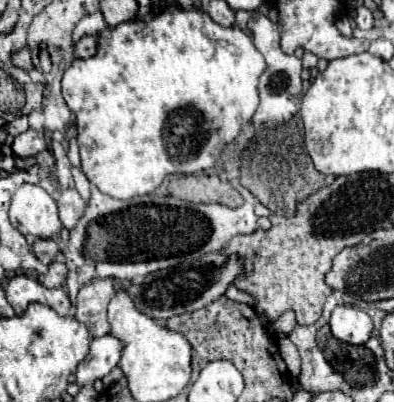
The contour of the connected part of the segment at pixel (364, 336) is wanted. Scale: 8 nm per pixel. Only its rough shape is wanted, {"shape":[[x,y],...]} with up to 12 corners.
{"shape":[[337,305],[329,325],[335,339],[363,345],[373,333],[371,317]]}

